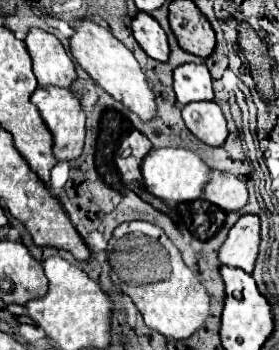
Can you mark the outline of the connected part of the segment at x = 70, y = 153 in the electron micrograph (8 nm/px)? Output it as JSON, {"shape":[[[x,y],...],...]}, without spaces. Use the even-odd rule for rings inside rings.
{"shape":[[[45,86],[37,88],[31,96],[31,102],[39,108],[45,124],[53,132],[53,152],[57,160],[75,160],[83,152],[83,142],[85,142],[85,112],[79,104],[79,100],[73,96],[69,88],[59,88],[59,86]]]}

